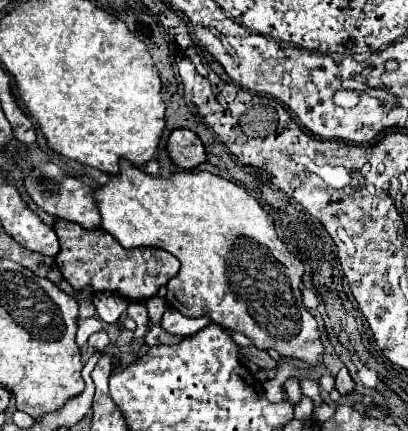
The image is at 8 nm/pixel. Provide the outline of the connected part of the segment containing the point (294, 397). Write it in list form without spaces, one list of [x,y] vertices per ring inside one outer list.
[[[294,378],[286,380],[284,388],[286,388],[286,394],[288,394],[288,402],[290,402],[292,406],[296,406],[296,404],[302,400],[302,390],[300,390],[298,380],[294,380]]]

